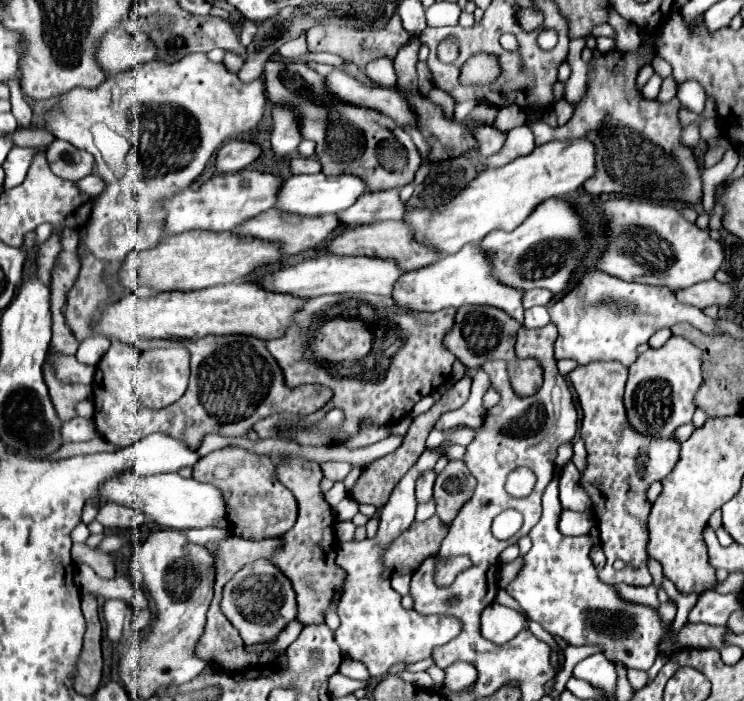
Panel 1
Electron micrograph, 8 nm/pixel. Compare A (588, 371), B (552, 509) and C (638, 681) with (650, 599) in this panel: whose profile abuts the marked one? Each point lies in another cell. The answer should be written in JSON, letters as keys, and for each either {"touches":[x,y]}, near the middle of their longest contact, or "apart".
{"A":{"touches":[632,585]},"B":{"touches":[633,601]},"C":"apart"}

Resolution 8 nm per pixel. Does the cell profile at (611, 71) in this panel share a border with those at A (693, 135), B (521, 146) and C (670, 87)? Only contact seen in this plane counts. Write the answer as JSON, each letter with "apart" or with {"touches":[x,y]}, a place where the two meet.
{"A":{"touches":[683,142]},"B":{"touches":[532,134]},"C":{"touches":[667,102]}}

